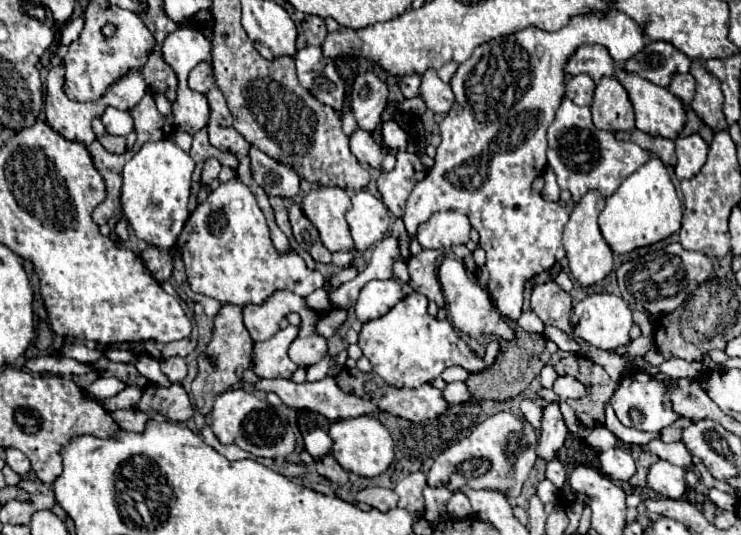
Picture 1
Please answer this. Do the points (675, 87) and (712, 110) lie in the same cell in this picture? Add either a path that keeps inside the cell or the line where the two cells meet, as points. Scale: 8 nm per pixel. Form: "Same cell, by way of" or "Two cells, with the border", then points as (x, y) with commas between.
Two cells, with the border (690, 72), (691, 75), (695, 76), (696, 79), (696, 93), (693, 97), (693, 100), (691, 101), (690, 106)

